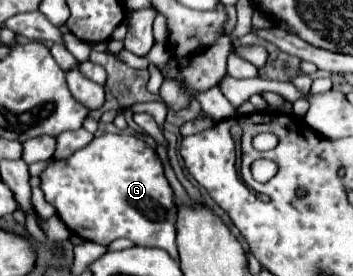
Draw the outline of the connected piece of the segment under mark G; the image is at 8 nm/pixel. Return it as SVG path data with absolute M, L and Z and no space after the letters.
M104 134L96 136L88 146L80 148L66 160L54 160L40 176L42 192L46 200L56 208L62 222L74 236L82 240L110 244L116 238L128 238L136 246L152 246L166 250L174 260L178 260L176 248L176 220L178 204L174 190L170 188L164 166L156 150L152 150L144 140L130 134Z

